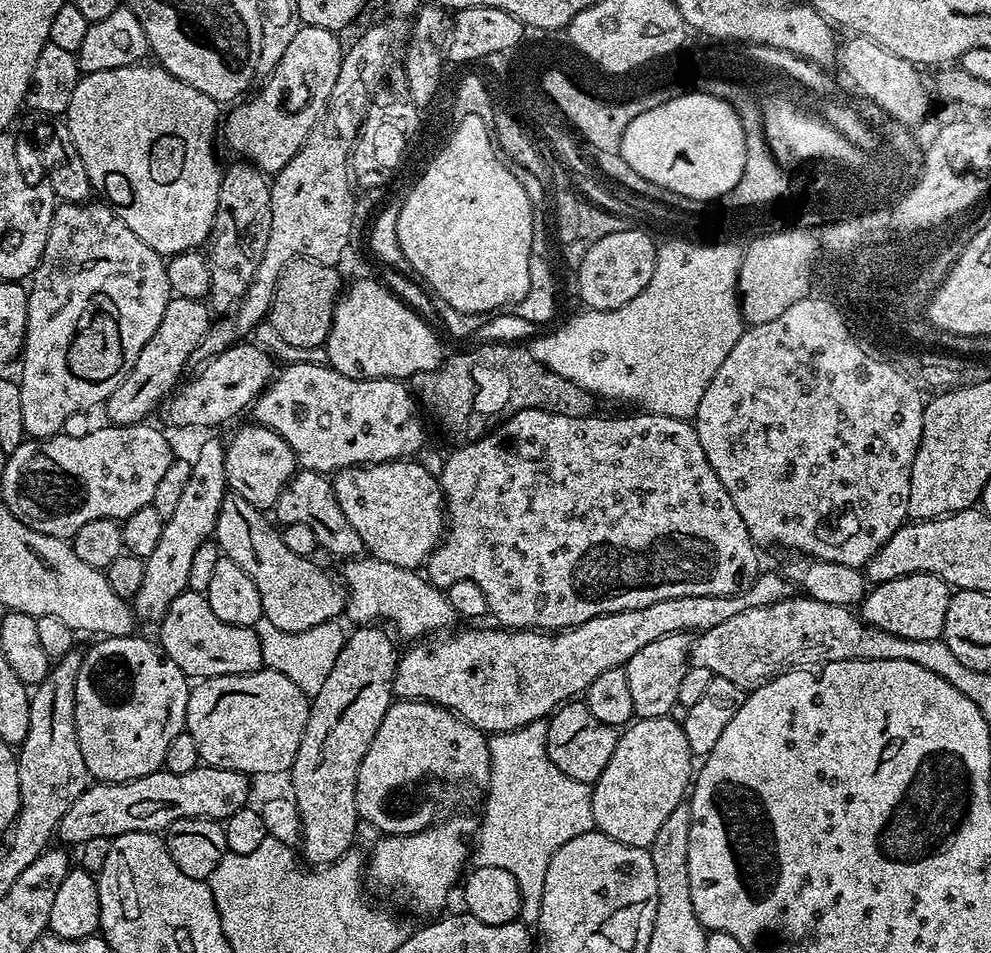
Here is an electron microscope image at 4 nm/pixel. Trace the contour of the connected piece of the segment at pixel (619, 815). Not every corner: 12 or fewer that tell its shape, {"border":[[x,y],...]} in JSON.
{"border":[[679,719],[629,723],[592,788],[592,823],[648,848],[689,791]]}

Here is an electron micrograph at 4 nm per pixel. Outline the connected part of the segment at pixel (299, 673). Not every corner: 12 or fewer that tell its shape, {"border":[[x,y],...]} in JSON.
{"border":[[262,618],[265,665],[322,690],[346,632],[329,622],[283,632]]}

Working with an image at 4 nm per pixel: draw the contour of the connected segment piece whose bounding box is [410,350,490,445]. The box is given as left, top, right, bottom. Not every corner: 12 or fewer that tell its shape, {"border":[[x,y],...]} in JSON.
{"border":[[449,355],[436,374],[419,372],[410,391],[456,439],[471,444],[490,428],[476,404],[480,388]]}

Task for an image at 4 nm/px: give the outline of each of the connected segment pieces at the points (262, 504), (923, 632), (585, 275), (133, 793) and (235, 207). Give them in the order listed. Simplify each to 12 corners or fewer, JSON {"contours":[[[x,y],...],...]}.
{"contours":[[[247,423],[226,444],[228,488],[272,510],[298,471],[291,446]],[[933,572],[875,585],[858,615],[890,634],[939,640],[950,586]],[[631,226],[585,247],[585,309],[626,306],[648,285],[657,241]],[[201,766],[121,784],[89,783],[58,836],[163,833],[176,820],[225,821],[249,777]],[[236,160],[221,175],[208,305],[229,313],[265,254],[271,183]]]}

